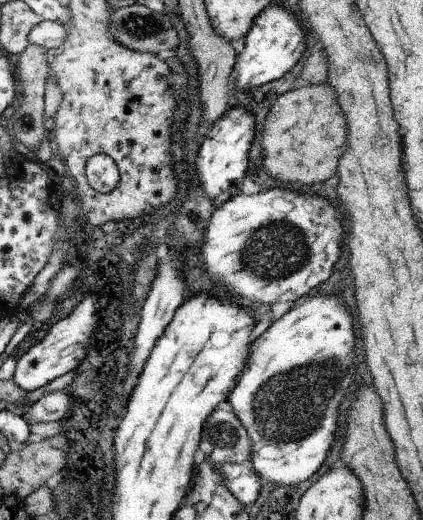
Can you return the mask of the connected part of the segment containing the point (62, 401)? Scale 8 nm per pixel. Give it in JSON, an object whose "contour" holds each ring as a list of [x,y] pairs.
{"contour":[[[69,388],[45,393],[31,405],[30,411],[22,414],[28,423],[62,421],[72,405]]]}

